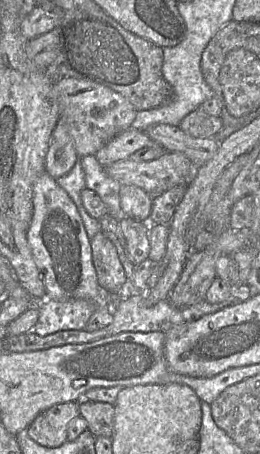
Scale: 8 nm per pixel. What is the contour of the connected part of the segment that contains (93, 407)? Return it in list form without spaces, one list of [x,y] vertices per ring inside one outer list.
[[[89,400],[79,401],[80,415],[86,419],[88,430],[95,436],[112,438],[114,434],[114,404],[91,402]]]

